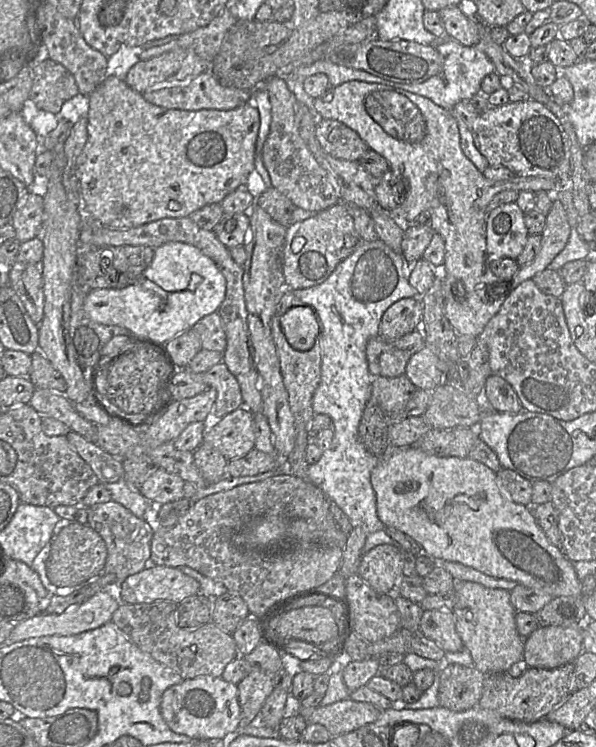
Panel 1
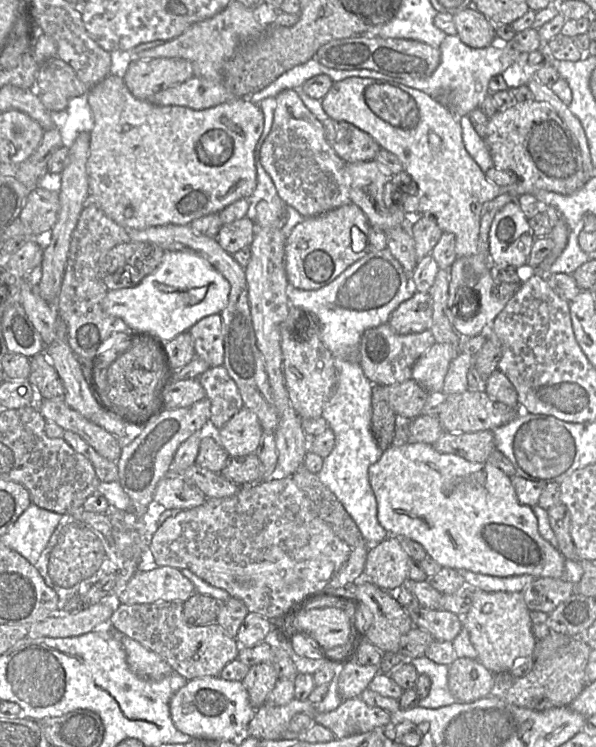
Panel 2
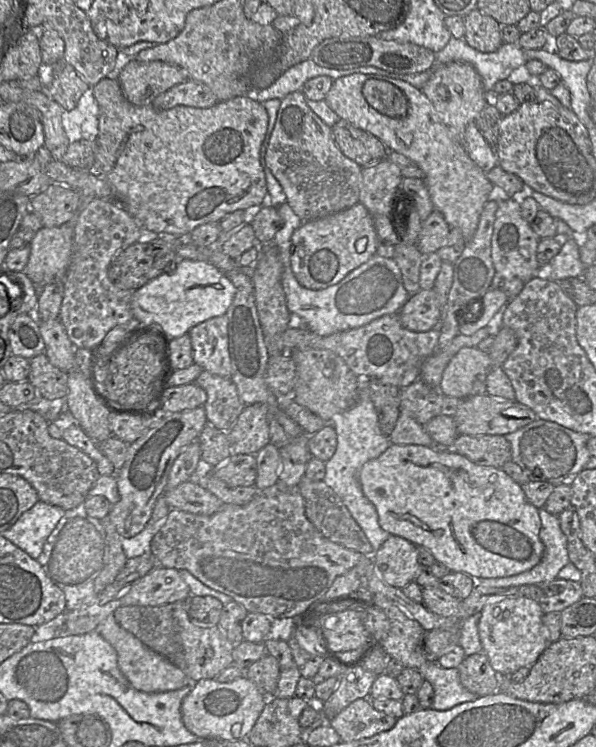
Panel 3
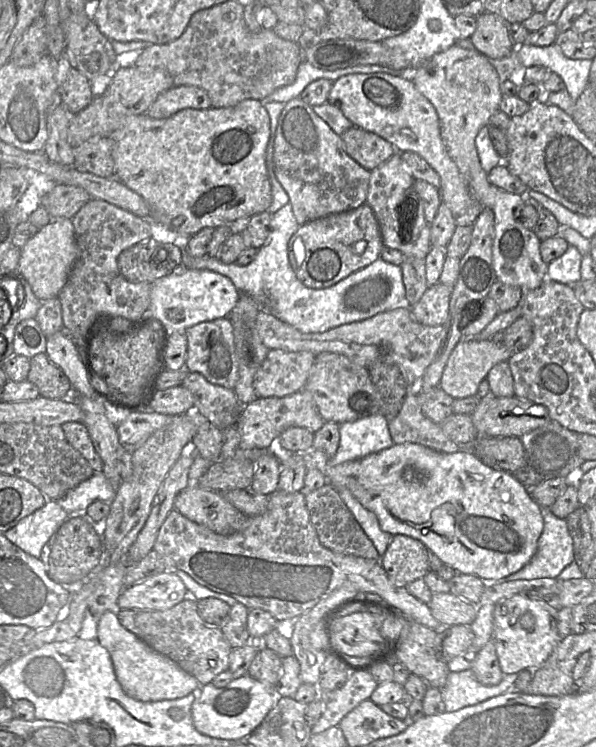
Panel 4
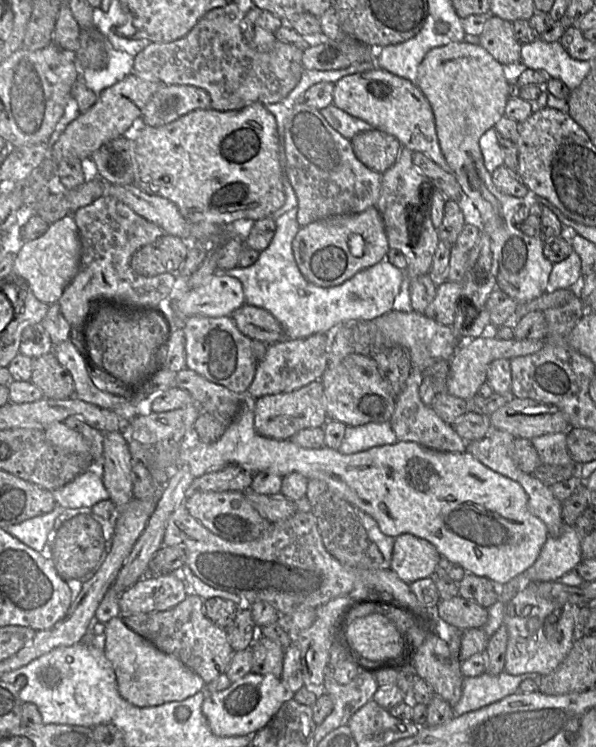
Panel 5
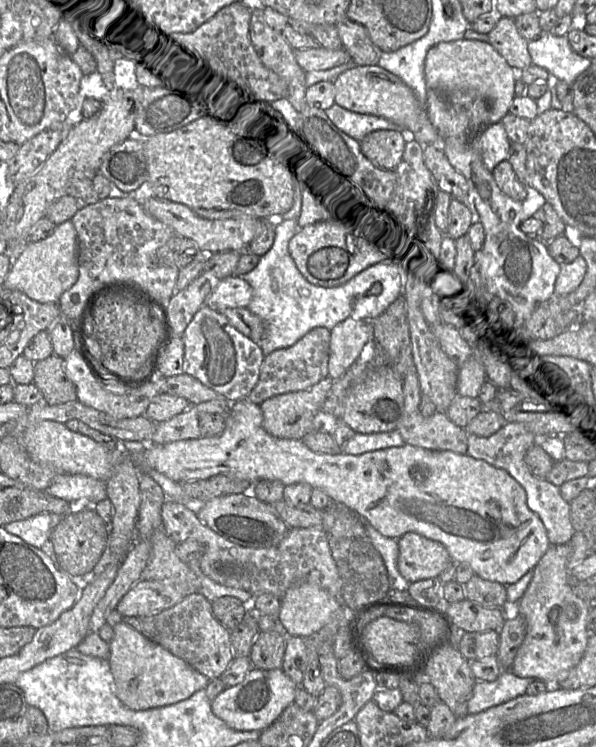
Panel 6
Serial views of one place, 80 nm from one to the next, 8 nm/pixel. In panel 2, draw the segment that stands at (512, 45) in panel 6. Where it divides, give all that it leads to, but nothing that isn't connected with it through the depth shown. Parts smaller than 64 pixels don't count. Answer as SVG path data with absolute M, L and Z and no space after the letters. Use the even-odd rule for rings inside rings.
M471 3L469 8L453 15L457 36L471 48L486 48L497 43L495 25Z

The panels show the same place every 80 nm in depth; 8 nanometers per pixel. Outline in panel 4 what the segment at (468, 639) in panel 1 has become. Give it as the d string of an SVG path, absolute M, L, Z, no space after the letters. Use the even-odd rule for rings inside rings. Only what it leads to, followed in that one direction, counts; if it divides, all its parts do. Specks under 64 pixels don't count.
M514 595L495 604L492 641L503 674L535 670L548 659L560 640L564 638L557 630L557 614L558 610L546 601L533 600L521 595ZM527 613L535 618L535 627L532 631L524 629L521 625L521 619Z

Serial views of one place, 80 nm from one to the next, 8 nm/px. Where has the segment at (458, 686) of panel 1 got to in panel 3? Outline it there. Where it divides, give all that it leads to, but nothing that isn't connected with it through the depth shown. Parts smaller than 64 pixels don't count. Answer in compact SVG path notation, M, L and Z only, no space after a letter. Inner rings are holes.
M482 651L466 656L457 667L462 685L479 697L498 692L500 675L492 668Z

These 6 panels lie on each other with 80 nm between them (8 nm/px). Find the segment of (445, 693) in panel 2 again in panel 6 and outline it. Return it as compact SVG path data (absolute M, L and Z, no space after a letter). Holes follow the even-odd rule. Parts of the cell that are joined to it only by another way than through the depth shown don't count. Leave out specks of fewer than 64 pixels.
M504 670L494 681L477 680L468 702L468 714L482 712L526 694L528 685L534 680L518 677L510 670Z

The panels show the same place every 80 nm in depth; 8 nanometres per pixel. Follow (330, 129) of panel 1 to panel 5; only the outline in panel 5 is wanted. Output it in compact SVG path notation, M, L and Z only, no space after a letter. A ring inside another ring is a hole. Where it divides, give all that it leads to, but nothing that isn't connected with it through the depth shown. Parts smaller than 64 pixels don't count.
M377 129L358 133L350 142L357 159L380 174L394 165L403 147L394 136Z

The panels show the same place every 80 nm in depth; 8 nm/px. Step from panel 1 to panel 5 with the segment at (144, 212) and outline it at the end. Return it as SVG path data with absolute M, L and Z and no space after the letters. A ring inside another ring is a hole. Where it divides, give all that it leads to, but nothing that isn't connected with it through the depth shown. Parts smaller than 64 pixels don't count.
M251 103L235 111L217 111L211 108L194 110L160 127L139 122L132 132L132 139L137 163L134 185L147 194L173 202L189 222L247 225L272 217L285 202L277 124L274 116L261 103Z

